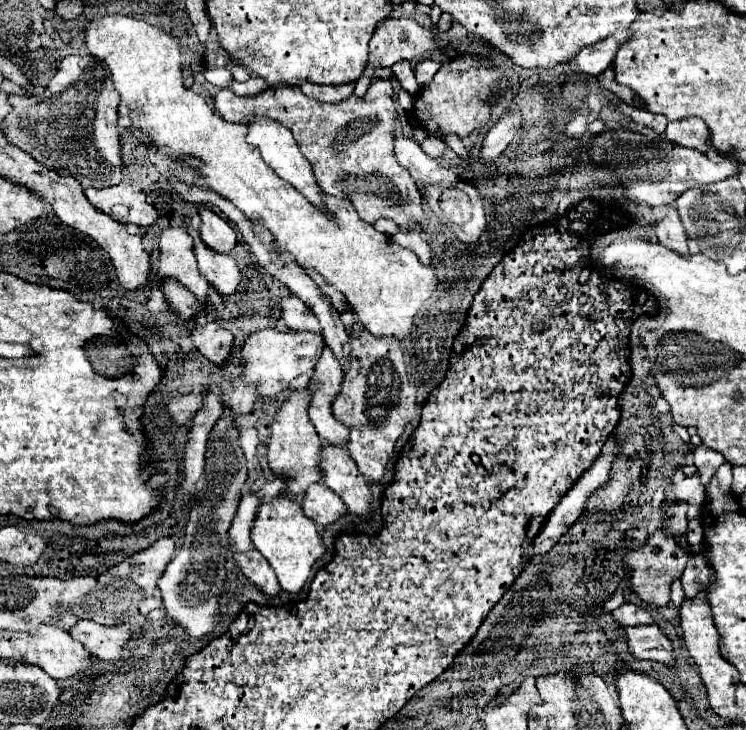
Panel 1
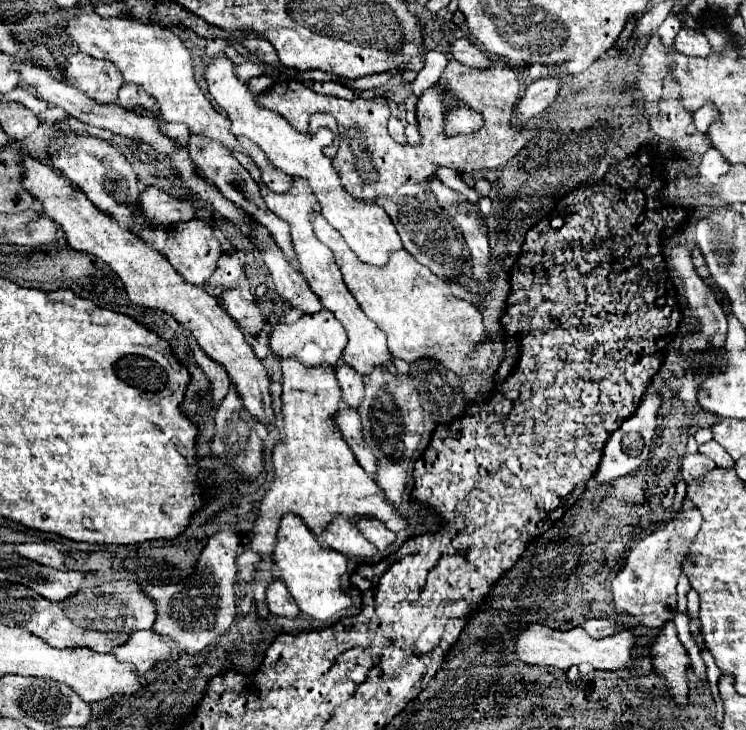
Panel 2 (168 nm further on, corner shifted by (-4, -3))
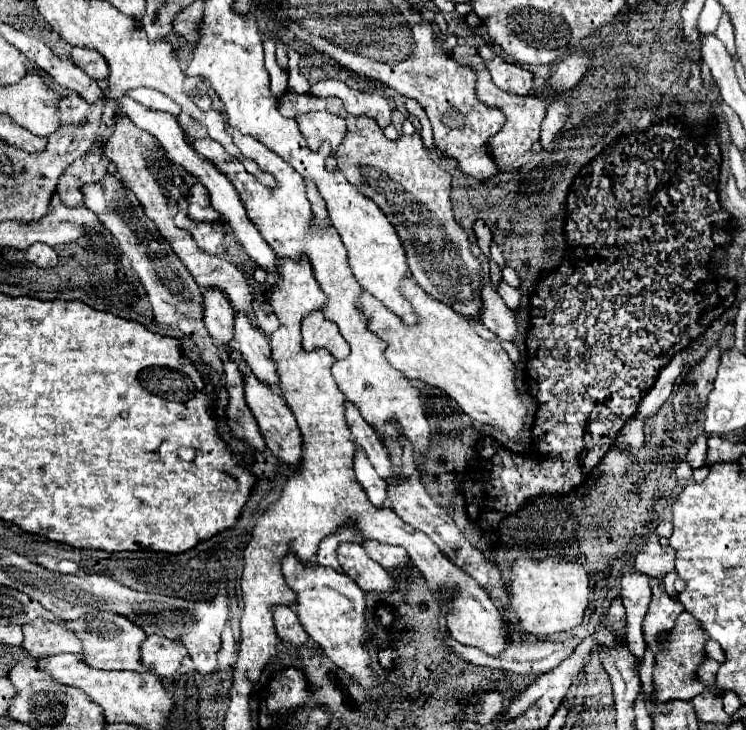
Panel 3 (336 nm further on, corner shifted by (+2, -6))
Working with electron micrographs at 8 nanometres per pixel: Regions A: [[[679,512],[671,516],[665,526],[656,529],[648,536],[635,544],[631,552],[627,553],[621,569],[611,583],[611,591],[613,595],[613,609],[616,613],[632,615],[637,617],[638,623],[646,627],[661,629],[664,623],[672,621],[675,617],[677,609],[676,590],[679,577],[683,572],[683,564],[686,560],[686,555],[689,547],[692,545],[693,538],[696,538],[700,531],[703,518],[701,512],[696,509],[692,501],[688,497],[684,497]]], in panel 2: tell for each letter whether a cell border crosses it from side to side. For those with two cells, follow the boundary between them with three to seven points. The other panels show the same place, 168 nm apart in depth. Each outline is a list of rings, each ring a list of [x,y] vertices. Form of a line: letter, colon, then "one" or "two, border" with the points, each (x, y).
A: one

